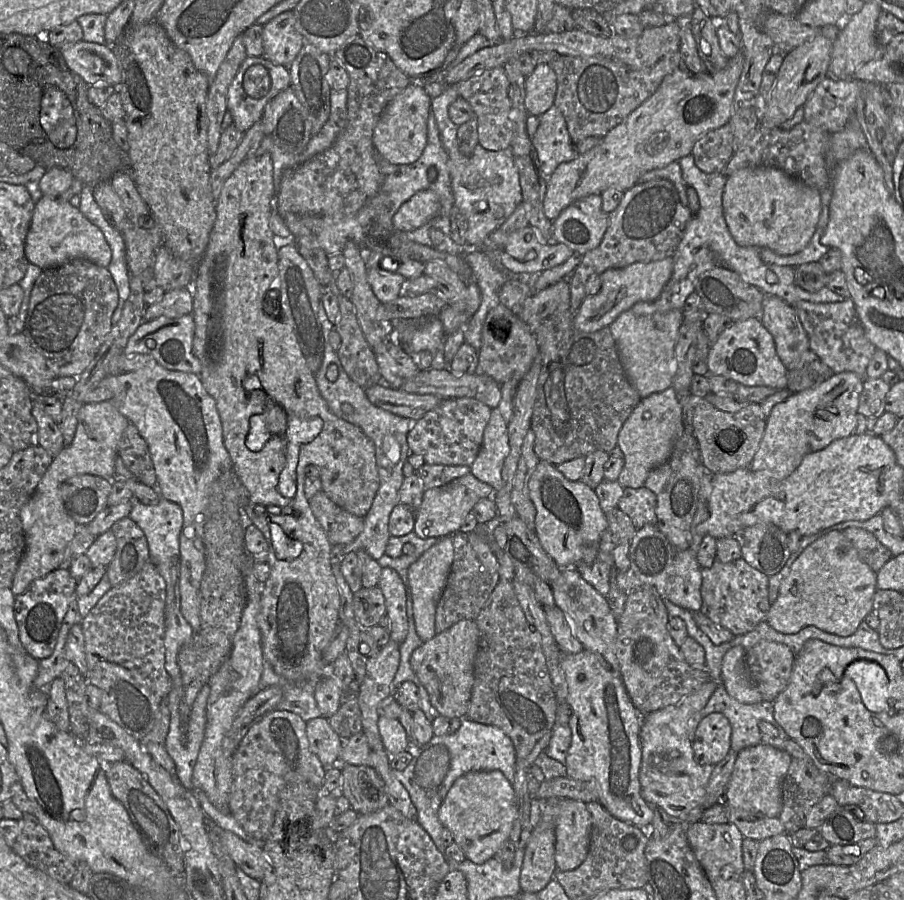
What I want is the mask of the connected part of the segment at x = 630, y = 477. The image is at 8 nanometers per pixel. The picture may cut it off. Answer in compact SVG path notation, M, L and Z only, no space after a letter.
M672 386L641 399L624 422L617 438L617 446L624 455L624 466L617 480L621 487L645 487L649 472L670 458L675 442L683 432L682 408Z

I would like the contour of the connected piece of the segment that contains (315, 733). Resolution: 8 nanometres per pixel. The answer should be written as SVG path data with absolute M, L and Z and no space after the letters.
M321 716L306 722L306 736L310 751L327 768L339 765L339 756L343 740L329 725L328 719Z

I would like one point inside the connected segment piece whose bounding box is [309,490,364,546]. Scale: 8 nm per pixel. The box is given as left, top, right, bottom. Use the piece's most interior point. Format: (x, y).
(341, 527)

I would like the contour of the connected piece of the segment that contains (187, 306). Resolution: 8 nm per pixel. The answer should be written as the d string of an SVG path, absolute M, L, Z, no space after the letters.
M190 286L170 290L156 303L147 306L144 312L144 321L148 322L158 317L179 318L192 314L193 297Z

